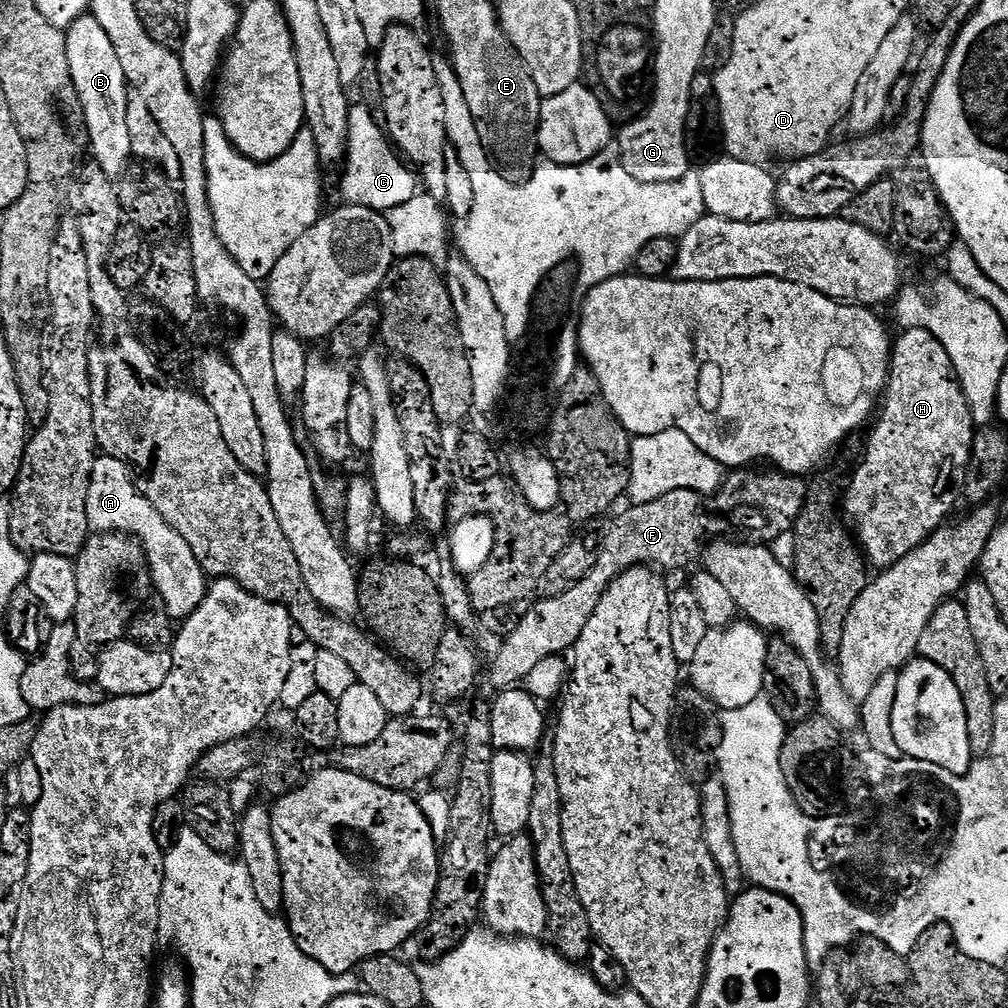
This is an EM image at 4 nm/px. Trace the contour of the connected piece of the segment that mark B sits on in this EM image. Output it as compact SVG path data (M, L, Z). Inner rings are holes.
M92 15L78 18L66 30L68 72L76 87L76 98L83 110L86 140L90 142L93 161L110 178L118 178L127 171L132 147L126 123L126 106L130 89L122 69L122 62L115 53L114 44Z

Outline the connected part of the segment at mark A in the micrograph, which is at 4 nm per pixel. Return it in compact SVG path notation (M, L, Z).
M103 454L93 459L90 471L86 476L86 487L82 492L82 509L84 519L93 533L114 532L123 534L136 542L143 551L150 573L150 584L160 591L159 599L163 608L172 618L186 618L202 602L206 591L206 577L190 546L164 519L146 502L141 492L132 485L128 468L113 456Z

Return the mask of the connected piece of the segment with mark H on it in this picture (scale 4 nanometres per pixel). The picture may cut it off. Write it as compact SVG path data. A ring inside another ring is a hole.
M912 326L909 329L909 332L895 337L888 382L879 409L880 421L871 425L872 433L868 436L864 457L856 473L849 478L848 489L844 492L844 512L852 523L851 531L858 544L860 539L859 547L867 563L876 570L887 569L894 561L892 556L880 556L880 548L895 554L913 551L945 523L944 515L952 508L952 496L948 493L952 479L955 476L957 479L958 474L968 467L968 456L972 452L974 422L944 348L924 328Z

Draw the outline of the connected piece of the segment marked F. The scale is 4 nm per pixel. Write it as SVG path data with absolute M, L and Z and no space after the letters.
M670 490L654 502L632 504L608 528L595 549L590 570L577 584L557 596L537 599L516 620L514 627L499 642L500 650L488 670L488 678L495 690L515 687L525 681L535 666L544 659L567 653L578 642L586 622L594 614L605 590L627 568L651 566L653 569L680 568L688 556L696 552L704 532L712 528L712 520L700 505L701 493L690 490Z

